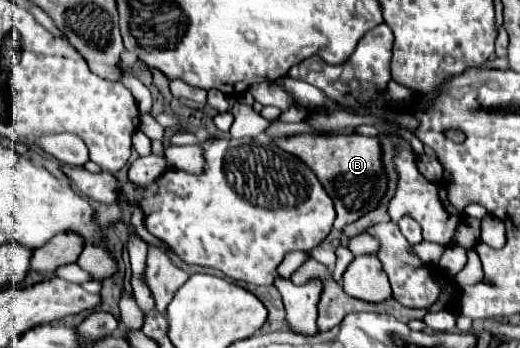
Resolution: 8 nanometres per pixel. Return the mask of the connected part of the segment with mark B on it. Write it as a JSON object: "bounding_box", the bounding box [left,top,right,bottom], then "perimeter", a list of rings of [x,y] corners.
{"bounding_box":[275,135,387,231],"perimeter":[[[295,135],[287,139],[275,139],[275,145],[283,147],[287,153],[305,161],[315,175],[319,177],[321,185],[327,189],[329,197],[335,203],[337,219],[335,229],[343,231],[345,225],[355,223],[369,211],[377,209],[379,201],[387,193],[387,173],[383,167],[383,149],[379,137],[363,137],[363,135]]]}

